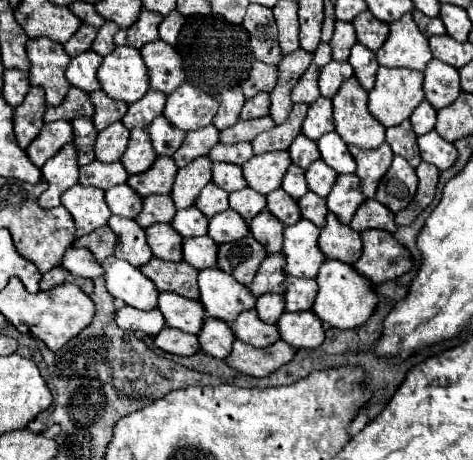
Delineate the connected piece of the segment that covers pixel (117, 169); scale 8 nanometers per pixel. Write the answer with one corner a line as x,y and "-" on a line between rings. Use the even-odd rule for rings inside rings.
93,161
85,167
79,169
79,185
85,187
99,187
99,189
109,189
113,185
121,185
127,181
127,171
121,167
121,163
101,163

